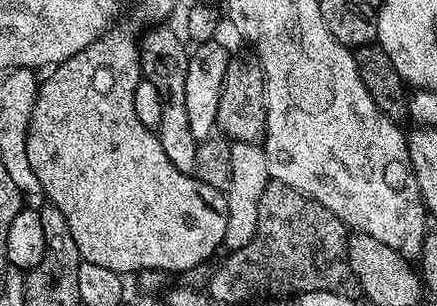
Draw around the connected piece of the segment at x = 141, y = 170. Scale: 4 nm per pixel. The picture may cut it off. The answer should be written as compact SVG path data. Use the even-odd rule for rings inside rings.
M108 31L99 40L94 41L85 51L73 55L67 61L54 66L42 78L39 94L33 103L33 115L29 119L29 131L27 132L27 154L29 155L29 167L33 167L33 175L37 175L37 183L41 183L43 197L50 204L65 215L69 222L69 232L77 243L77 251L82 260L89 263L97 263L108 271L117 271L124 275L140 273L142 269L155 269L158 273L177 273L186 275L190 269L198 267L202 261L207 261L215 252L220 252L225 239L225 227L227 226L227 199L220 190L201 183L199 178L182 173L169 161L165 150L159 142L158 136L152 130L137 119L137 111L133 111L133 91L137 91L137 83L141 80L139 64L139 45L136 38L131 38L127 33L115 33Z

